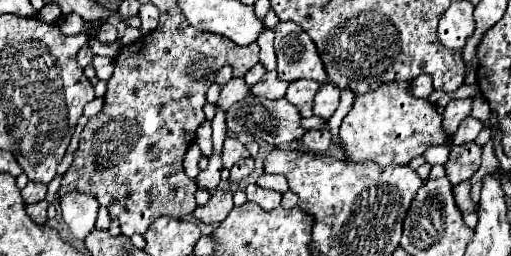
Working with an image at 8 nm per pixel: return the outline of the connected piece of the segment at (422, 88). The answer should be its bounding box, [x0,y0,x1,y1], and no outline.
[409,74,433,98]

